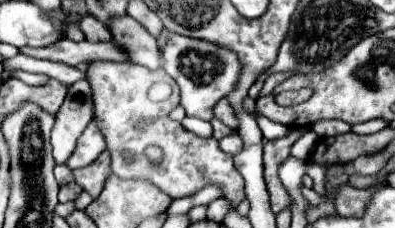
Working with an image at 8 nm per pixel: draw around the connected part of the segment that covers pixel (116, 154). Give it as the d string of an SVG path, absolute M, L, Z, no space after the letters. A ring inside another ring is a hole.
M91 62L89 70L87 70L87 80L93 88L94 119L107 142L107 150L111 152L113 174L117 174L119 178L147 178L155 186L159 186L165 194L169 194L171 198L193 196L201 188L215 184L223 190L223 198L227 198L233 208L237 208L237 204L241 200L245 200L245 184L243 184L241 174L233 166L233 156L225 154L217 146L217 140L213 136L209 136L209 140L195 136L193 132L185 130L181 126L181 122L175 122L169 118L169 112L179 104L179 86L173 82L173 78L163 68L149 70L149 68L133 64L133 62ZM141 120L147 122L147 128L143 128L143 130L137 128L137 122L141 122ZM151 144L161 146L161 150L163 150L163 160L157 166L153 166L149 162L149 158L145 156L145 148ZM123 150L133 154L133 162L123 160L123 156L121 156Z

